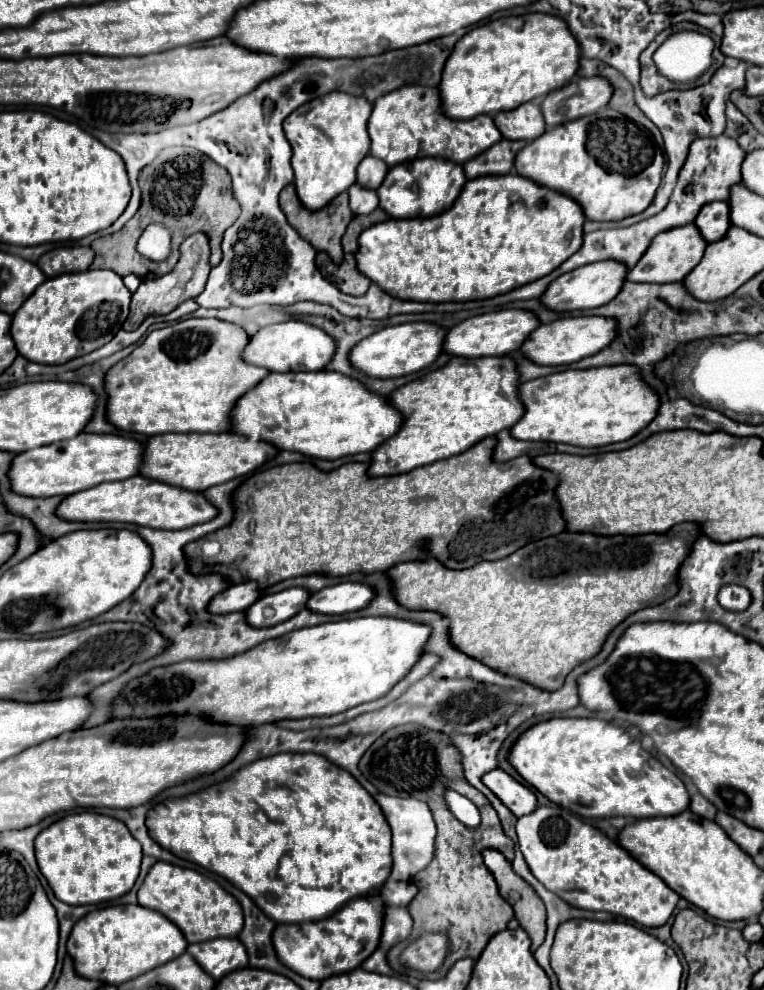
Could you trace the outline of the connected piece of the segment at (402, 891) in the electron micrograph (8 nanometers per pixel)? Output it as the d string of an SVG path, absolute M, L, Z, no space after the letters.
M388 880L382 888L386 888L386 900L394 900L394 906L408 906L412 898L418 894L418 888L414 882Z

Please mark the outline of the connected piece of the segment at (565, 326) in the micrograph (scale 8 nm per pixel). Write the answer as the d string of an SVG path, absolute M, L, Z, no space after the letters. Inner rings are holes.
M578 316L578 318L560 318L550 324L538 326L526 342L520 346L520 352L540 366L560 366L560 364L572 364L576 360L582 360L586 356L592 356L606 348L612 338L616 336L614 320L602 318L602 316Z

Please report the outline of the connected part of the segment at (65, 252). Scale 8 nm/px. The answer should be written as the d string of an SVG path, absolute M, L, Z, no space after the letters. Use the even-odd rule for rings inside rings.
M62 246L40 256L38 268L42 268L42 272L48 278L52 278L58 274L88 270L92 260L94 260L94 252L88 246Z

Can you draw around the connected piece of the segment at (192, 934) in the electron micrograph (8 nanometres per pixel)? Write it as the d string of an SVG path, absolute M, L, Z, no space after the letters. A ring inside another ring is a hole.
M156 862L138 890L138 904L166 916L182 930L184 938L190 944L214 940L218 936L238 936L238 932L242 930L242 908L234 900L234 896L222 890L212 878L192 868Z

